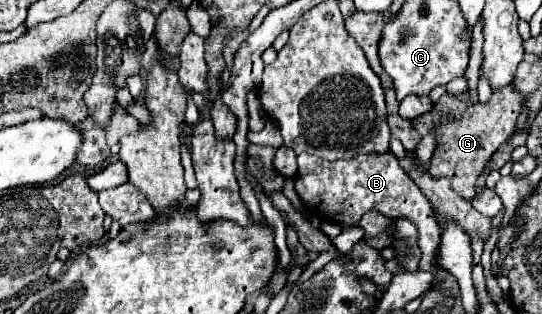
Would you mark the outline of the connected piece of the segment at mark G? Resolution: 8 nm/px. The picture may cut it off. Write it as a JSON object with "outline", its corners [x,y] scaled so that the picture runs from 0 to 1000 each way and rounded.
{"outline":[[[937,268],[934,280],[923,280],[904,306],[897,331],[871,331],[863,293],[852,306],[819,299],[793,357],[771,369],[760,382],[760,401],[768,414],[801,414],[797,395],[808,389],[808,369],[823,369],[815,395],[808,395],[808,471],[801,484],[801,503],[793,503],[790,548],[797,561],[823,561],[834,580],[834,599],[860,637],[871,637],[878,624],[878,573],[893,548],[900,510],[908,490],[948,427],[956,357],[963,357],[963,306],[948,293],[948,268]]]}

